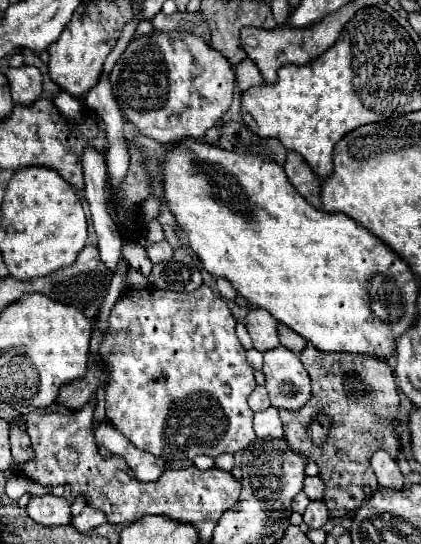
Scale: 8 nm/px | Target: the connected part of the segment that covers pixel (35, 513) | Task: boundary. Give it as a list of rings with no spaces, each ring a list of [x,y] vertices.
[[[43,495],[43,497],[33,497],[27,503],[27,515],[45,527],[55,527],[55,525],[69,525],[73,515],[71,515],[71,503],[65,497],[55,497],[55,495]]]

